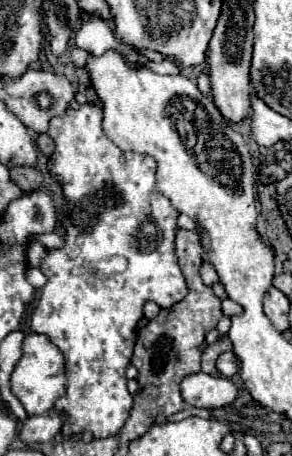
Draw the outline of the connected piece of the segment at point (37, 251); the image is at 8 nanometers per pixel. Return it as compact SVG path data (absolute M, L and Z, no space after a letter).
M39 241L29 243L29 249L27 249L27 263L29 263L31 267L39 267L39 265L41 265L41 259L43 259L43 253L45 253L45 247L43 247Z

